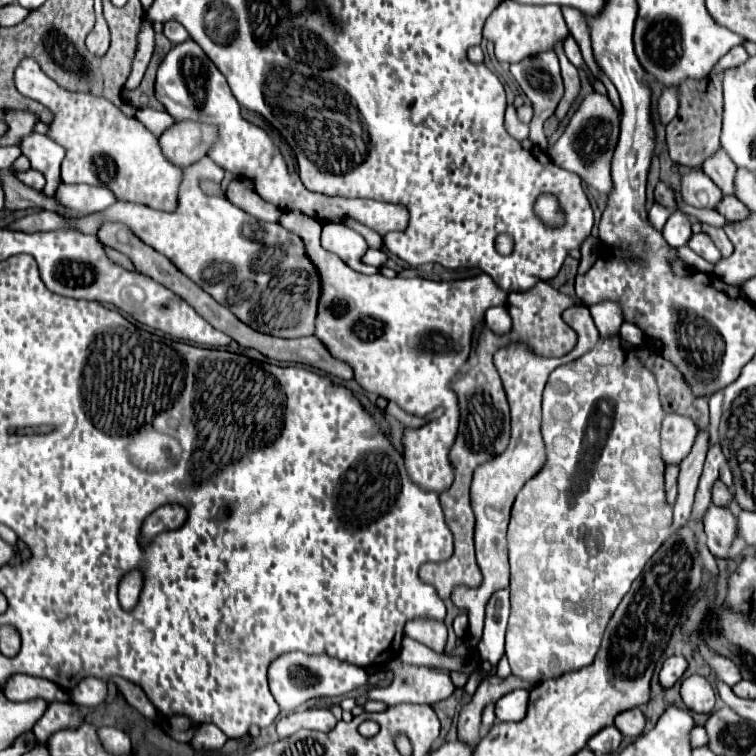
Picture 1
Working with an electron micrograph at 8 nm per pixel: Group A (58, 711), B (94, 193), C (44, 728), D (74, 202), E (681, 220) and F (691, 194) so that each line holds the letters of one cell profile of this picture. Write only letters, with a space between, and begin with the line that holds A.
A C
B D
E
F

